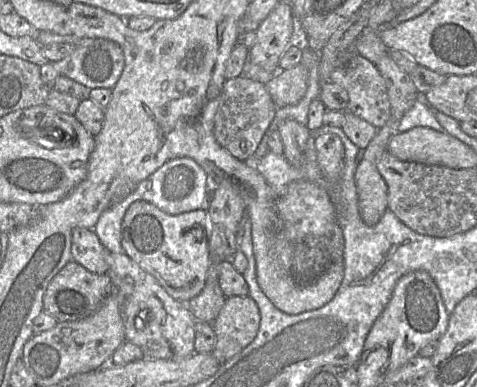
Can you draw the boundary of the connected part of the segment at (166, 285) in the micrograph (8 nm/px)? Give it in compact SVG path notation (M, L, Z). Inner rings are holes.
M136 201L122 222L124 252L145 272L152 275L174 299L188 303L207 283L212 263L208 237L211 233L207 210L170 215L146 201Z

